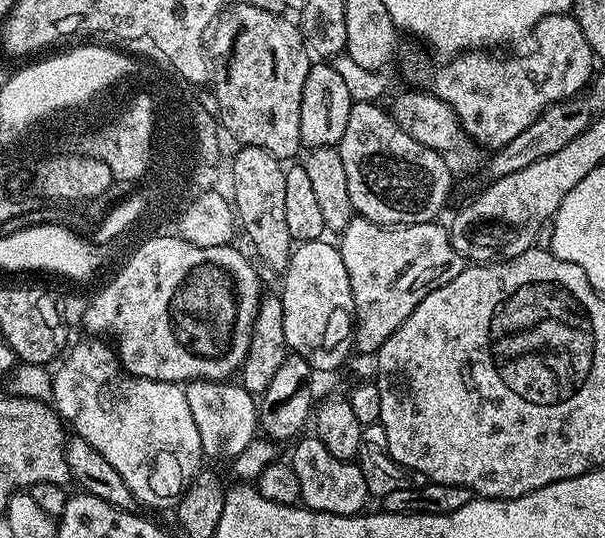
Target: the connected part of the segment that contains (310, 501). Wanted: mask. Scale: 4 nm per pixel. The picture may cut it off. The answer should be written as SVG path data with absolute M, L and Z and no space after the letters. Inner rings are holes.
M316 436L304 438L296 443L298 446L294 448L291 457L295 476L299 476L301 502L308 509L324 514L352 516L362 513L366 509L365 501L370 501L371 495L360 465L356 461L344 462L331 456L331 452L327 452L327 444L323 444Z

